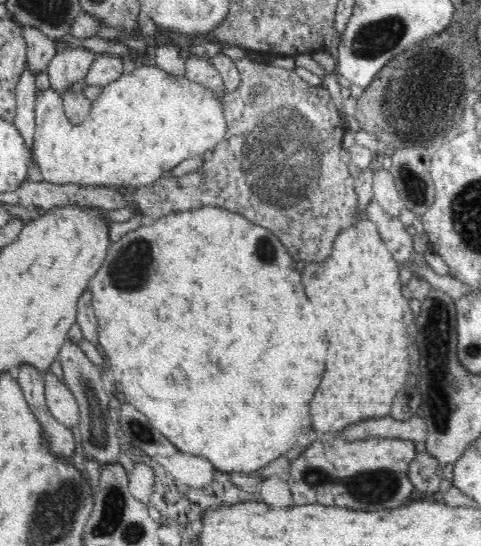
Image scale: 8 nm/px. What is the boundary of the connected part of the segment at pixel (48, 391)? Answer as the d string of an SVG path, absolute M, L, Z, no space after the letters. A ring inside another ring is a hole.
M47 369L44 376L44 398L47 401L49 413L67 428L80 424L77 400L68 386Z

